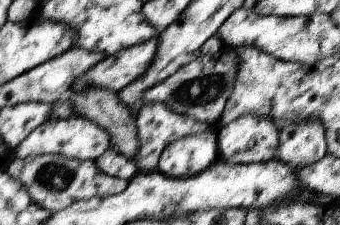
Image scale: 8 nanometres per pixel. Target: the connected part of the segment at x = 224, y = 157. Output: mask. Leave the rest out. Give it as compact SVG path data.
M242 116L217 129L219 160L229 164L273 160L279 141L279 131L268 116Z

